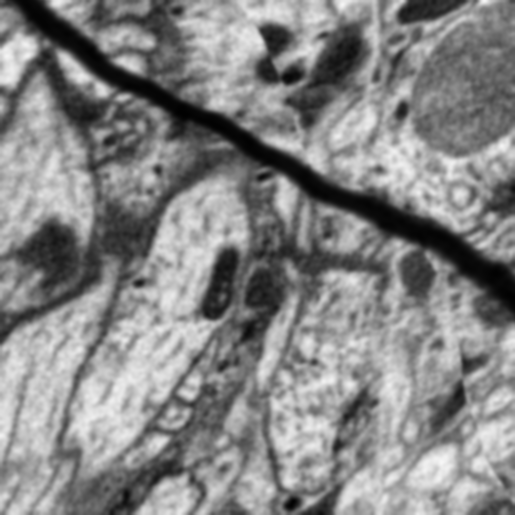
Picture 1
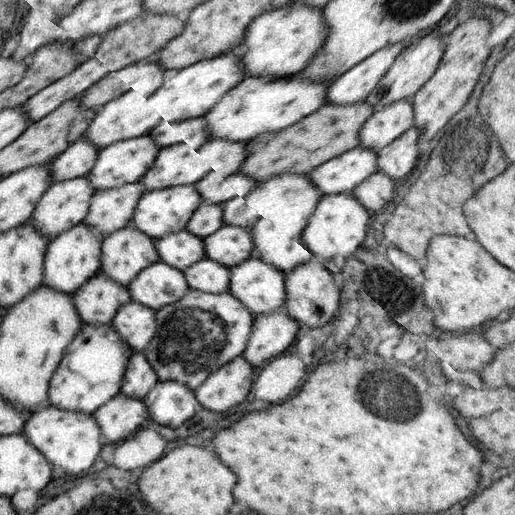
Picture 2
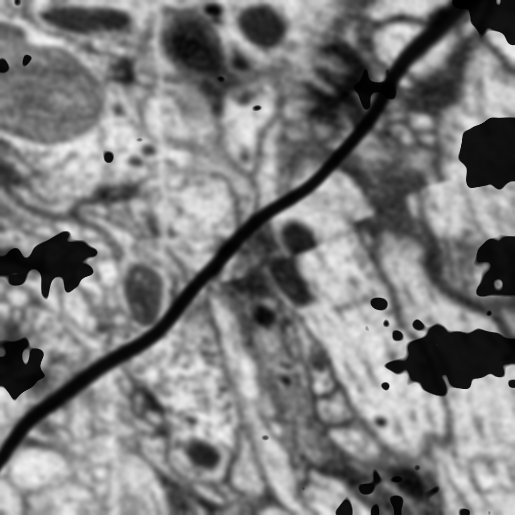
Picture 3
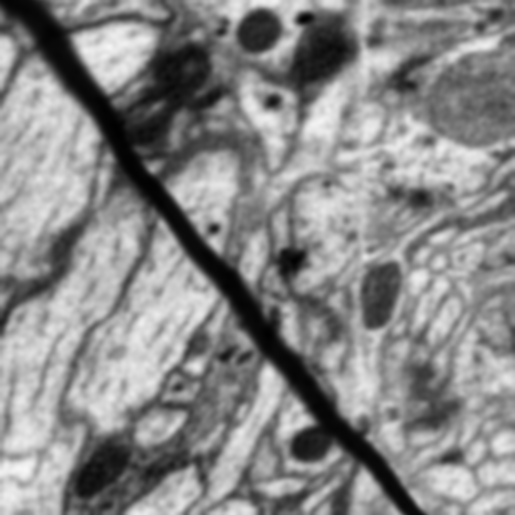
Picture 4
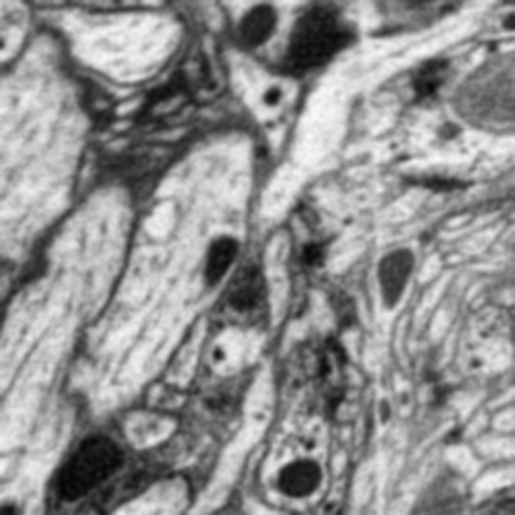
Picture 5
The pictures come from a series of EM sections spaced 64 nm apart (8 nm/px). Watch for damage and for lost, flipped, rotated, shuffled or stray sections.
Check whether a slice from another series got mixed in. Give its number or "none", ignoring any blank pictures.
2

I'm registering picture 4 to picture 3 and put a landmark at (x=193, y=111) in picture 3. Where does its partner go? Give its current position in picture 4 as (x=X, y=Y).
(x=328, y=117)

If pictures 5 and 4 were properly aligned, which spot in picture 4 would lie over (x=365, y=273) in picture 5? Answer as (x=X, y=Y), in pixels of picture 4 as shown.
(x=348, y=289)

